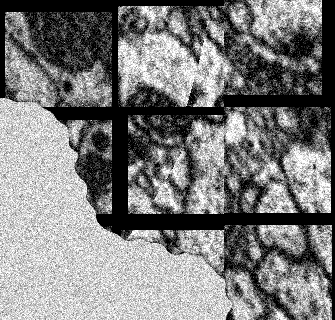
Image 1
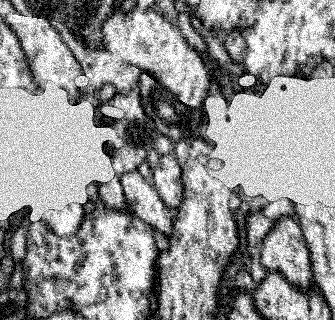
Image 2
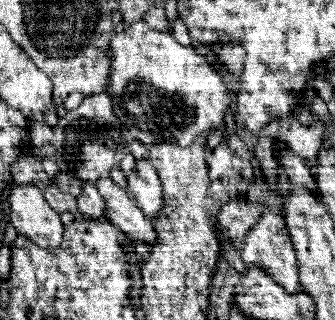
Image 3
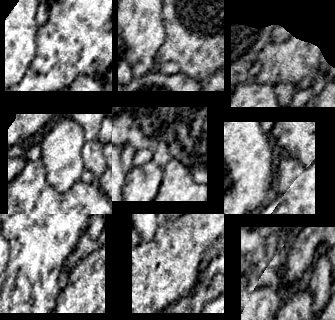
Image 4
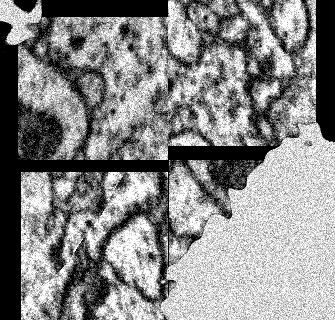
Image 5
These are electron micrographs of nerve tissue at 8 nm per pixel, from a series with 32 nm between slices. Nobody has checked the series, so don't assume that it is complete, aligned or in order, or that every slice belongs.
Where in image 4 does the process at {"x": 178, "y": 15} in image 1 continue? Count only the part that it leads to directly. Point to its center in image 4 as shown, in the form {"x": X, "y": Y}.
{"x": 285, "y": 93}

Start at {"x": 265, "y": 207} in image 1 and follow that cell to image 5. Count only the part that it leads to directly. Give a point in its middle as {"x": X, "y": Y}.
{"x": 134, "y": 251}

